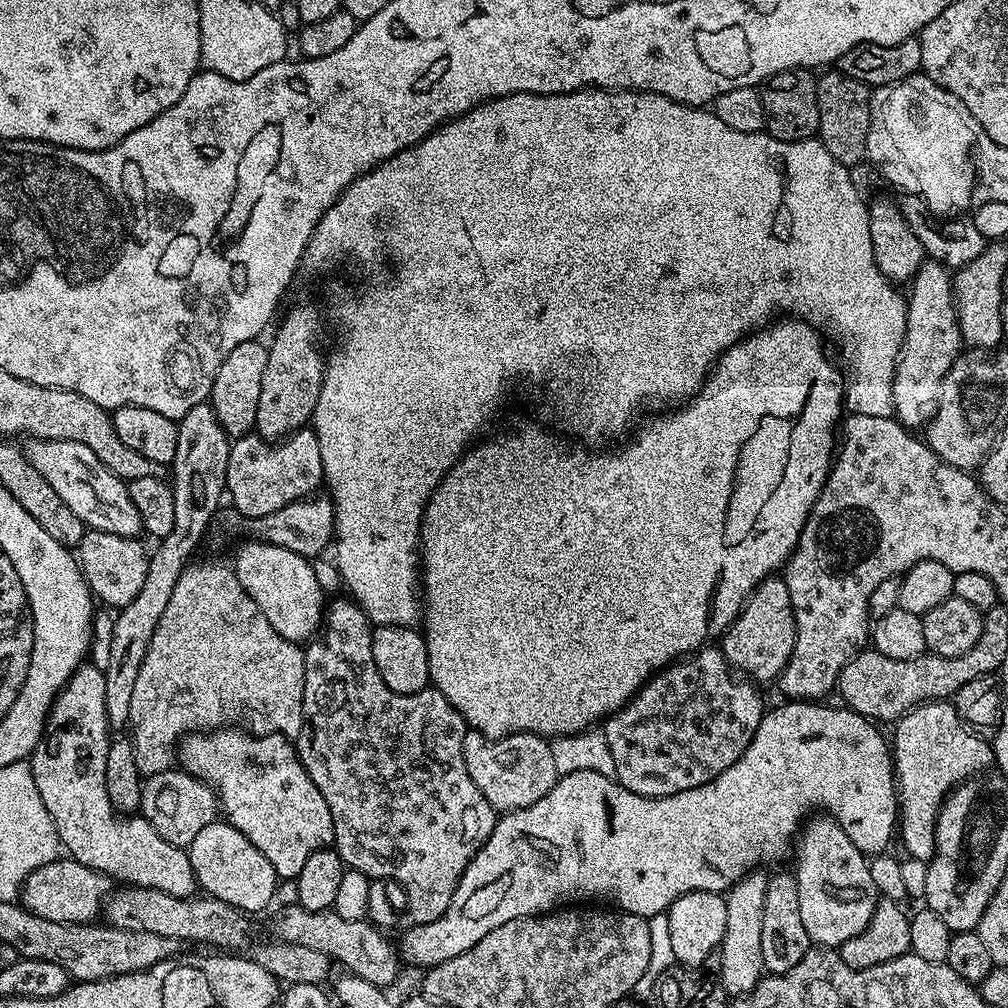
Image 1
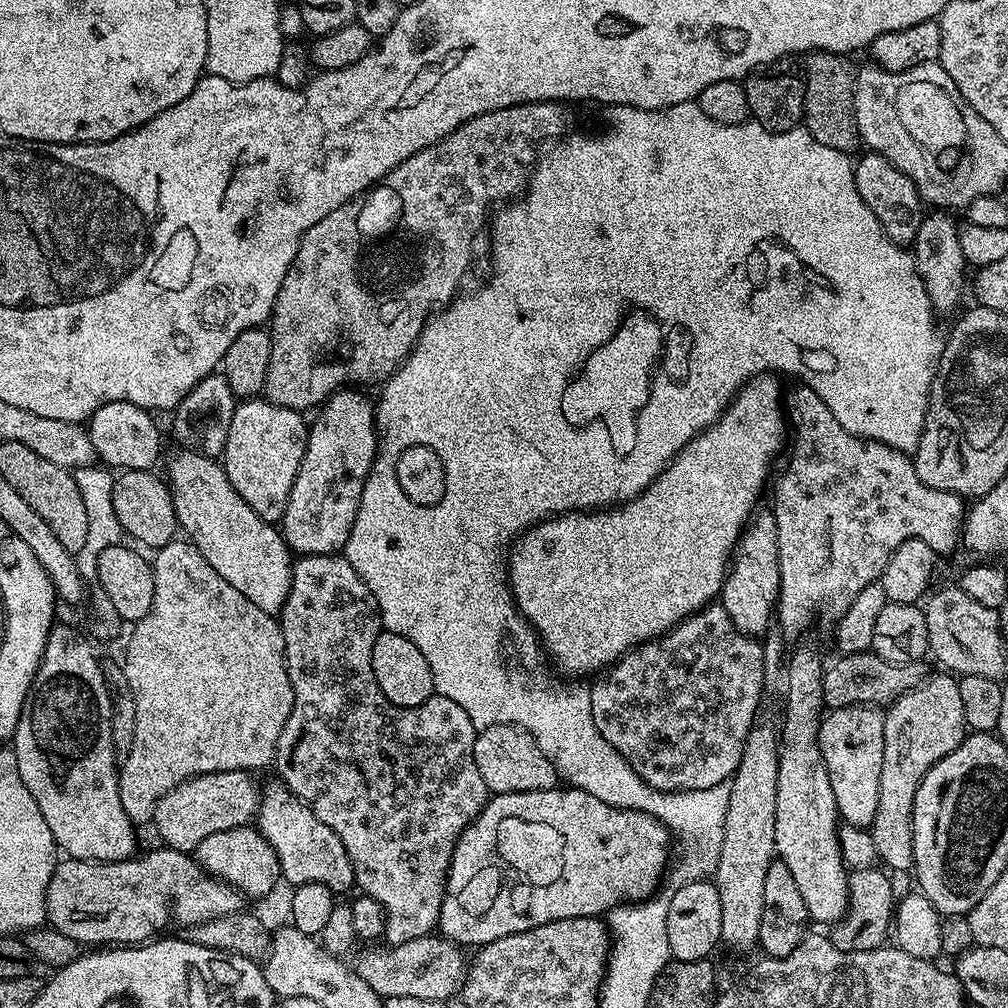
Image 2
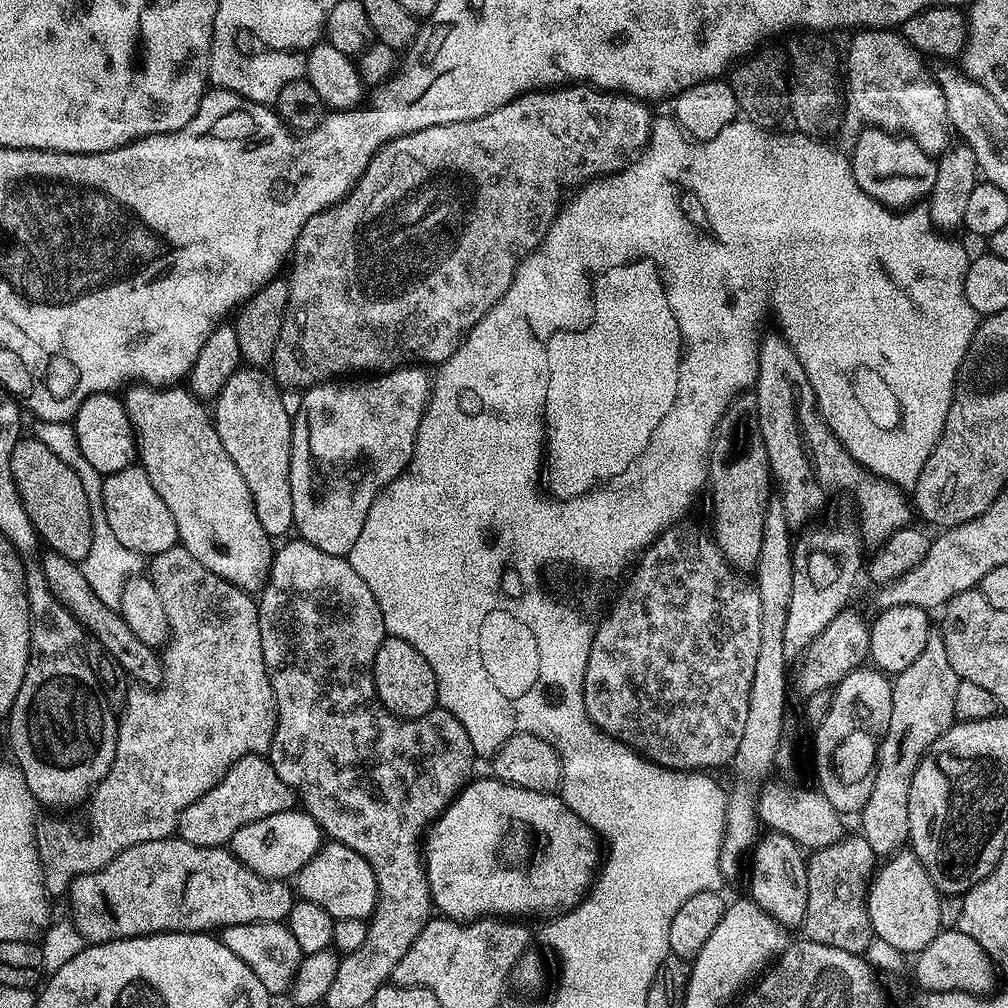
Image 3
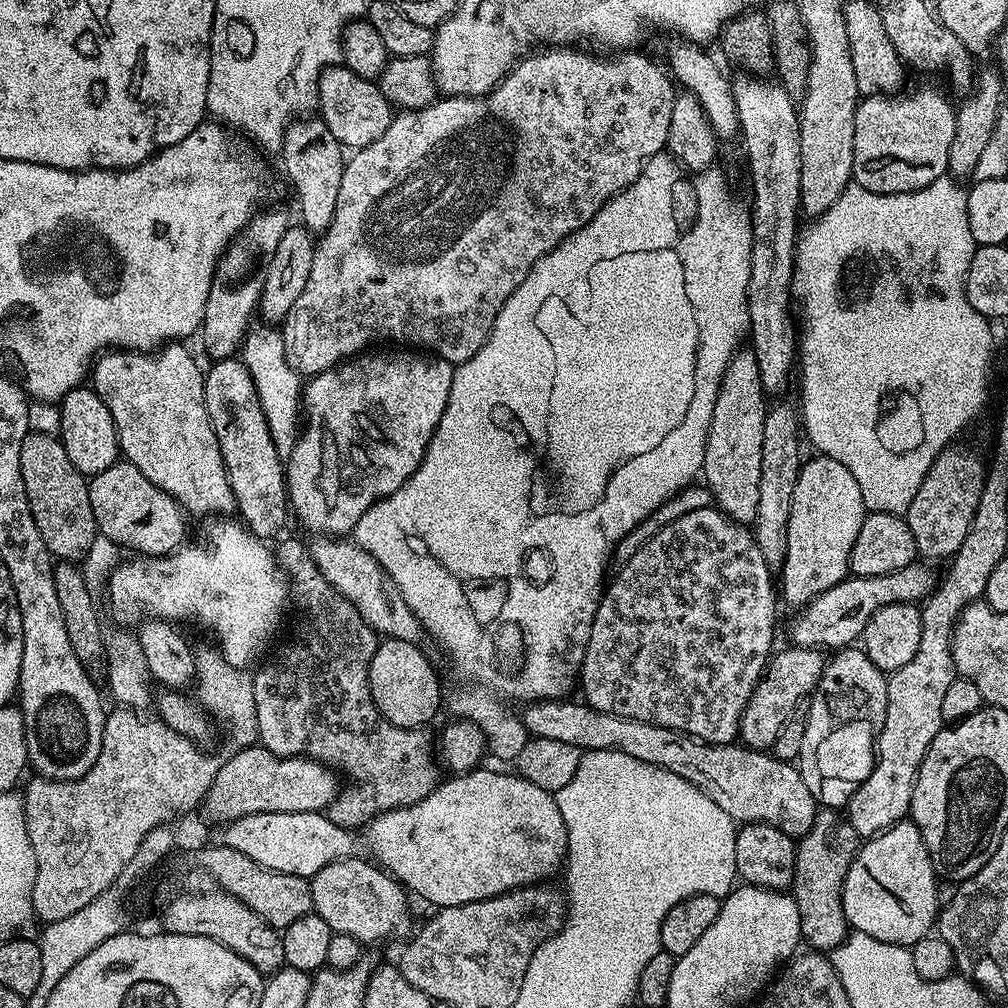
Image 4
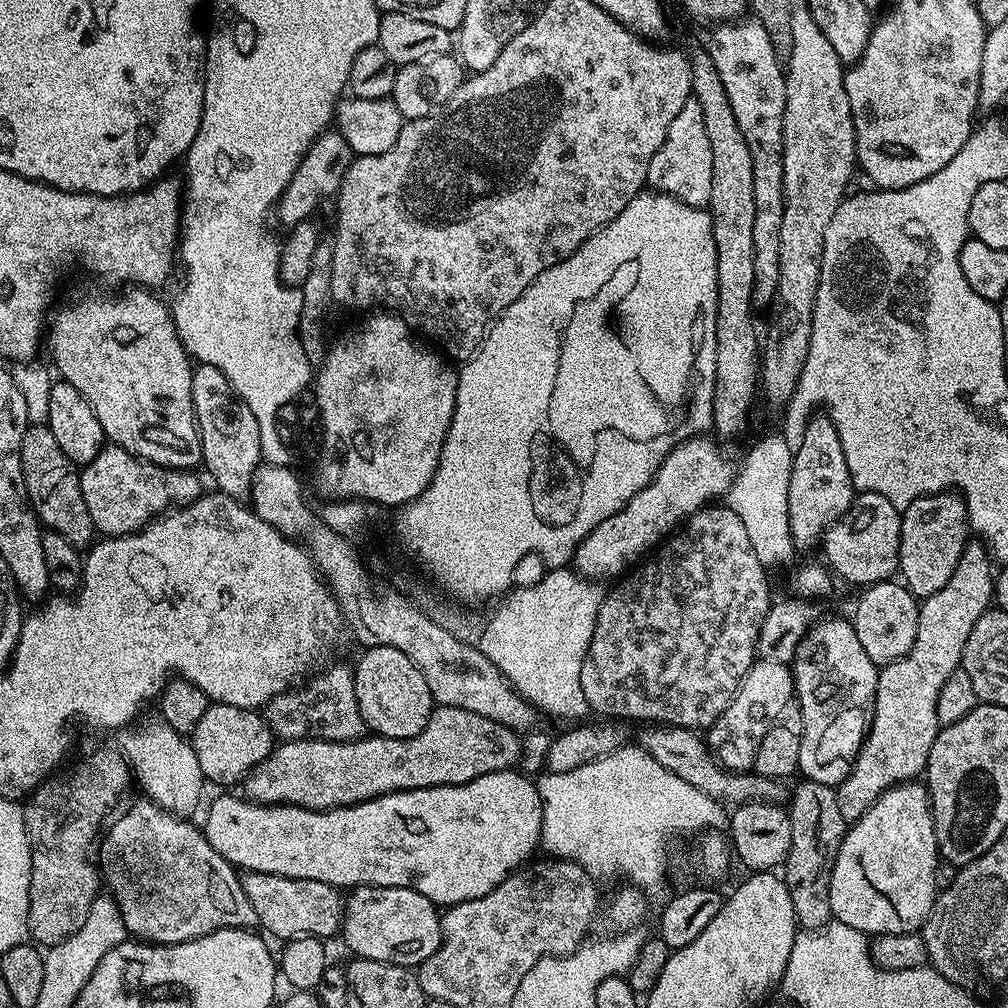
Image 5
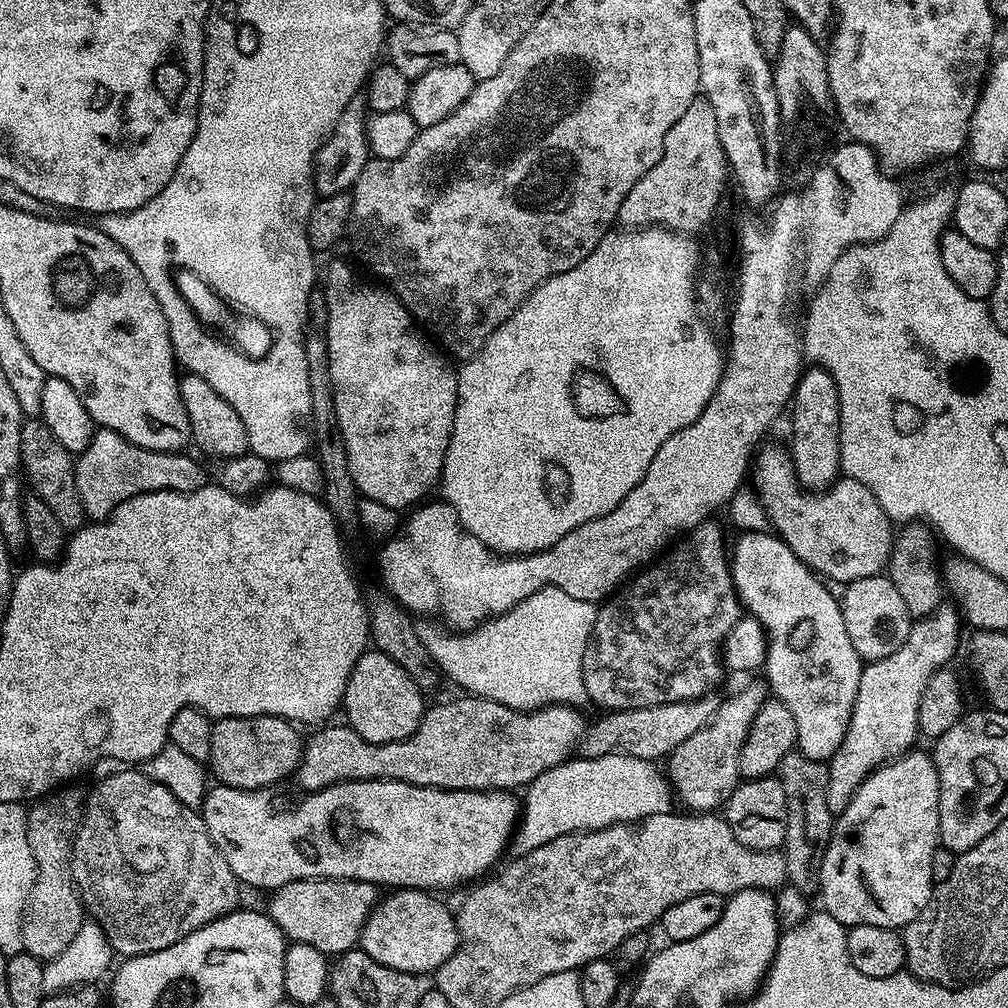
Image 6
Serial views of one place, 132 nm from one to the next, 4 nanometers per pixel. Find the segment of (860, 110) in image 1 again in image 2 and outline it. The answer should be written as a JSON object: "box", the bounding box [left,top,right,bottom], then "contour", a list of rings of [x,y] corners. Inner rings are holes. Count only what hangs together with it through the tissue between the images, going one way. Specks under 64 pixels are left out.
{"box":[803,52,861,154],"contour":[[[813,52],[803,61],[804,118],[803,127],[830,150],[849,154],[861,147],[860,131],[856,121],[854,90],[856,89],[857,65],[852,65],[847,55],[838,52]]]}

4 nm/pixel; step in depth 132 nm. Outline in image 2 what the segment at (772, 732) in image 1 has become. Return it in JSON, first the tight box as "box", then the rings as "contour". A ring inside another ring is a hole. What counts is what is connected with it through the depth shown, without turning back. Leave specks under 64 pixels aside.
{"box":[439,707,884,946],"contour":[[[879,707],[837,708],[821,719],[820,749],[844,824],[853,824],[859,828],[871,825],[878,810],[878,781],[882,779],[883,745],[884,712]],[[571,786],[563,790],[565,792],[560,792],[561,789],[555,787],[545,792],[511,792],[496,794],[489,799],[482,811],[474,818],[472,825],[460,835],[456,843],[452,865],[448,871],[448,890],[444,893],[440,911],[439,935],[461,946],[469,946],[468,944],[483,946],[503,936],[534,930],[534,926],[542,926],[546,922],[554,922],[562,918],[579,916],[600,918],[611,912],[613,908],[621,907],[625,902],[649,899],[661,887],[666,876],[666,865],[670,860],[670,833],[663,819],[645,812],[635,812],[629,808],[611,808],[606,802],[594,798],[594,794],[586,794],[586,790],[578,790]]]}

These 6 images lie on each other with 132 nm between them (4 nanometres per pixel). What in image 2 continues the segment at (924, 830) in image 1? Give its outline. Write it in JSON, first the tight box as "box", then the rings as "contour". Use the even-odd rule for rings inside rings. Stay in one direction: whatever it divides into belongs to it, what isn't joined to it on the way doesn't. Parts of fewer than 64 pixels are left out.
{"box":[870,674,966,873],"contour":[[[952,674],[940,675],[944,676],[929,675],[914,690],[904,692],[902,698],[898,698],[894,703],[887,705],[884,712],[882,779],[878,781],[878,810],[872,819],[870,831],[874,838],[877,857],[882,861],[883,867],[893,873],[911,873],[913,871],[914,834],[912,833],[912,811],[914,810],[914,796],[918,786],[926,773],[943,756],[954,751],[963,742],[966,735],[966,725],[962,714],[960,681]]]}

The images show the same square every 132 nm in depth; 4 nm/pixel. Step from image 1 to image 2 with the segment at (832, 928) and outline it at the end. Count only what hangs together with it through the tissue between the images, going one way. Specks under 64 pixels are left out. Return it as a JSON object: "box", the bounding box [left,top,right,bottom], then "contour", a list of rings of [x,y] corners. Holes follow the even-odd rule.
{"box":[774,648,850,926],"contour":[[[798,648],[793,654],[787,657],[786,660],[786,676],[788,672],[788,685],[784,688],[784,721],[778,724],[778,740],[780,749],[780,761],[778,762],[778,794],[776,795],[776,809],[774,810],[774,842],[776,843],[776,856],[783,862],[784,865],[790,869],[790,874],[794,877],[794,882],[798,886],[799,892],[802,894],[802,902],[806,902],[806,910],[809,917],[813,921],[816,920],[820,924],[825,926],[831,926],[844,917],[844,913],[848,911],[848,878],[850,875],[850,869],[844,862],[844,855],[840,849],[840,833],[838,831],[838,825],[841,823],[842,817],[838,811],[838,805],[836,803],[836,795],[832,789],[832,783],[830,782],[830,774],[828,773],[828,767],[826,762],[822,758],[822,750],[820,749],[820,722],[822,719],[822,711],[825,707],[824,695],[822,694],[822,682],[821,678],[824,677],[825,665],[820,664],[820,656],[812,648]]]}

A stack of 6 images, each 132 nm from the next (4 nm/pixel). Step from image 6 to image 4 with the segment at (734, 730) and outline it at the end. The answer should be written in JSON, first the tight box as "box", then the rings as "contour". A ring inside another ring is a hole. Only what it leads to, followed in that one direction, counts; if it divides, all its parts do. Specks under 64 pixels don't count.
{"box":[740,646,826,750],"contour":[[[787,646],[769,659],[755,690],[744,707],[740,719],[740,735],[743,747],[753,750],[771,749],[782,726],[797,715],[796,703],[811,697],[824,673],[826,656],[818,648]]]}

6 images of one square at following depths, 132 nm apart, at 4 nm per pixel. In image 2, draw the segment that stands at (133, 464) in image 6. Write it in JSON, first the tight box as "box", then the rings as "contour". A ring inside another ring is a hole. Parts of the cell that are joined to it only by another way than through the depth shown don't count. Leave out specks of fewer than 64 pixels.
{"box":[114,468,178,550],"contour":[[[133,468],[121,471],[114,479],[114,514],[121,524],[125,537],[133,536],[137,545],[145,549],[158,550],[171,540],[177,539],[178,525],[172,501],[172,489],[163,479],[156,477],[155,471]],[[140,543],[140,544],[139,544]],[[148,547],[148,548],[147,548]]]}

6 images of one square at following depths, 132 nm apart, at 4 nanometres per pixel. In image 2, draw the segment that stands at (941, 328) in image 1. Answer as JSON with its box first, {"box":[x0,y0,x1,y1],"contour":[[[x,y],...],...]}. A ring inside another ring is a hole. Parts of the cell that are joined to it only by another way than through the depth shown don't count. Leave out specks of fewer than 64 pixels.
{"box":[910,210,966,313],"contour":[[[944,210],[929,211],[924,217],[922,226],[918,226],[916,239],[910,245],[912,257],[916,260],[916,269],[937,313],[954,311],[960,304],[960,295],[964,292],[966,261],[962,254],[960,229],[957,221],[952,221],[948,216],[951,215]]]}

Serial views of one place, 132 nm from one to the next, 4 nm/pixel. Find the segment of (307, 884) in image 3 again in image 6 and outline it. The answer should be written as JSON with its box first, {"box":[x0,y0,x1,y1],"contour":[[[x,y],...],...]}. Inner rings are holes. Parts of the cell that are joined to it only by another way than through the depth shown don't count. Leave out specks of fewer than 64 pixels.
{"box":[359,888,460,974],"contour":[[[401,888],[381,899],[360,931],[359,951],[366,953],[374,962],[382,962],[382,966],[390,966],[390,970],[402,970],[417,974],[435,973],[448,959],[456,953],[460,946],[460,931],[456,929],[456,918],[453,909],[448,909],[440,900],[435,900],[433,893],[419,888]]]}

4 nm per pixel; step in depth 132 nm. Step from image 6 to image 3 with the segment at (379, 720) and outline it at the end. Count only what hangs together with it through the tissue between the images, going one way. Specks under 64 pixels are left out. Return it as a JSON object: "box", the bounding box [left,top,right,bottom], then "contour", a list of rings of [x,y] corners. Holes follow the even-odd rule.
{"box":[370,636,438,720],"contour":[[[388,636],[374,650],[376,656],[370,663],[370,671],[374,678],[374,686],[380,701],[386,710],[404,720],[422,718],[438,704],[438,686],[434,682],[434,670],[430,670],[430,662],[397,636]]]}

